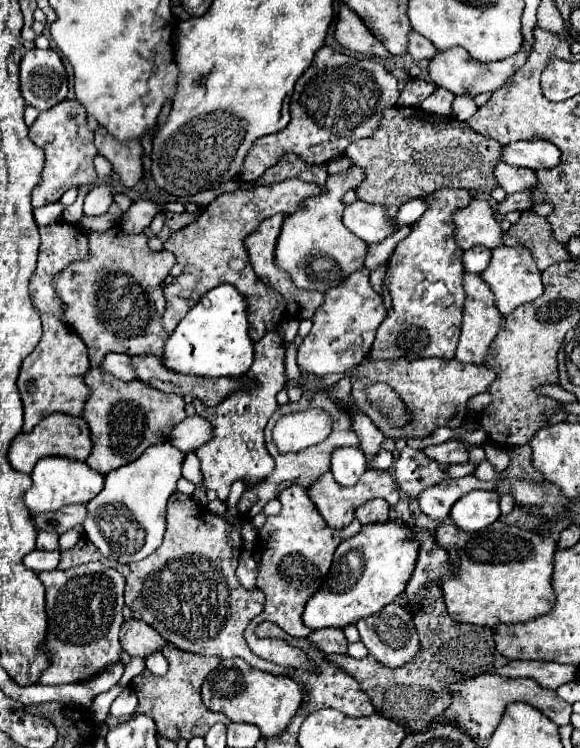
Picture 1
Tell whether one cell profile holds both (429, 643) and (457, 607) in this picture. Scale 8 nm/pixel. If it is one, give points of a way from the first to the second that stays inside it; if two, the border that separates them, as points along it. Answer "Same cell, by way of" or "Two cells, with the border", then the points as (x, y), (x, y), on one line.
Two cells, with the border (439, 585), (442, 597), (444, 598), (444, 605), (446, 611), (454, 621), (465, 624), (479, 625), (480, 627), (492, 628)

